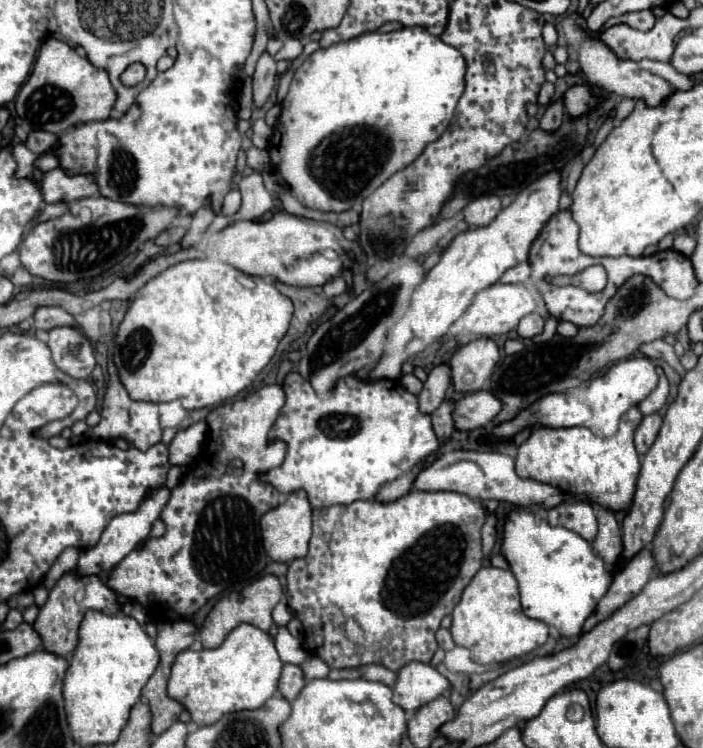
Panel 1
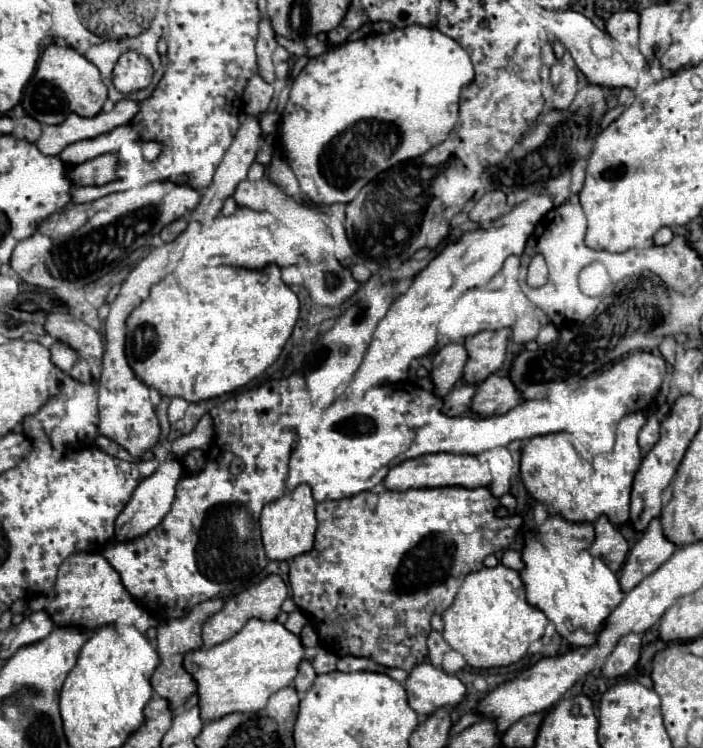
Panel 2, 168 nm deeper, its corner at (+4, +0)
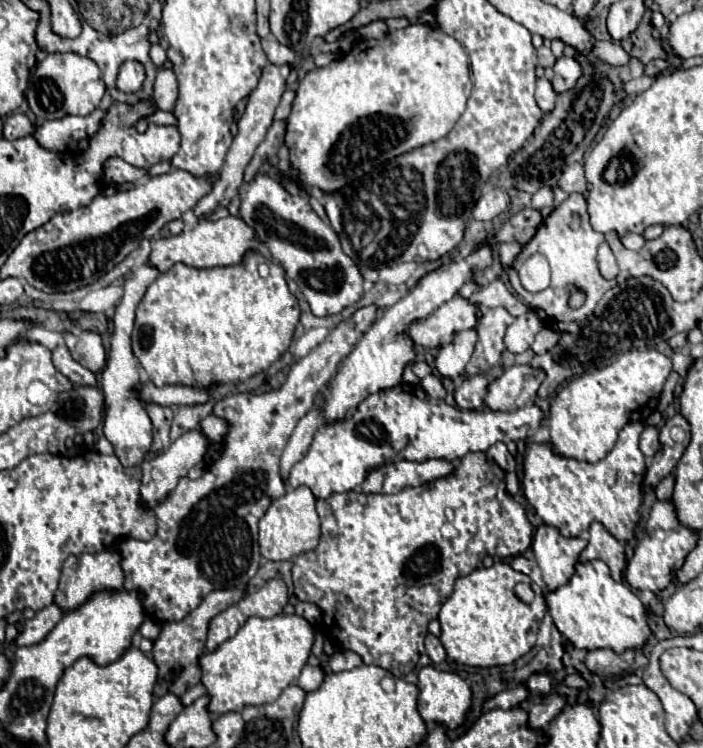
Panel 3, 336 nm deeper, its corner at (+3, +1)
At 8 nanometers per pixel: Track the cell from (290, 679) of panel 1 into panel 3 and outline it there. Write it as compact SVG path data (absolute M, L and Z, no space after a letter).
M306 665L306 667L302 669L302 675L298 677L298 685L300 685L304 691L314 691L316 687L320 687L324 675L326 675L326 673L324 673L318 665L316 665L316 667Z

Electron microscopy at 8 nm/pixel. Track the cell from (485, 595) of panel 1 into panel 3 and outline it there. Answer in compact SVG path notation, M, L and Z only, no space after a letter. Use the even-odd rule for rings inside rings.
M494 563L488 569L476 569L456 581L454 593L442 605L438 615L442 625L440 641L444 643L448 657L456 663L472 667L510 665L534 647L544 613L546 603L542 589L528 575L514 571L508 563ZM518 583L530 583L536 587L536 597L532 603L518 599L514 593Z

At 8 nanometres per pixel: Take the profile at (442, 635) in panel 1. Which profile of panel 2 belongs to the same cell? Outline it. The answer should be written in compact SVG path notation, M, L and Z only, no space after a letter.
M431 630L429 638L427 638L427 644L429 644L429 662L435 664L435 666L441 666L443 654L445 654L451 646L449 646L447 640L443 638L443 634L437 632L437 630Z

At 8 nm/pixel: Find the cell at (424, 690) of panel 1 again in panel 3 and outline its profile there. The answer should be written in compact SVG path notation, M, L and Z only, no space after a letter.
M426 665L418 671L418 689L418 711L426 723L444 723L450 729L456 729L464 723L466 713L471 708L472 691L460 675Z

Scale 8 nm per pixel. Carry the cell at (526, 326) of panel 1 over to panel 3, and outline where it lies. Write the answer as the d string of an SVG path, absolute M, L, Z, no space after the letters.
M534 311L516 317L504 337L506 349L512 353L524 353L526 349L530 349L536 333L540 329L542 329L542 321L538 319L538 315Z

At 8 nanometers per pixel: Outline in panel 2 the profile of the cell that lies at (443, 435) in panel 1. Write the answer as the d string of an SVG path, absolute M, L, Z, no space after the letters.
M461 386L449 392L447 402L443 404L443 412L447 416L465 416L469 412L471 398L475 394L475 386Z

